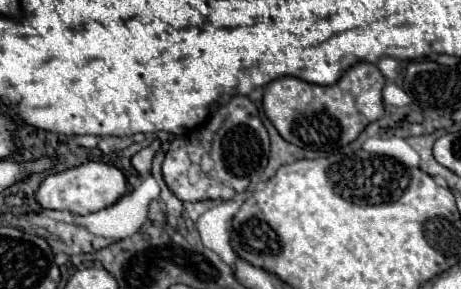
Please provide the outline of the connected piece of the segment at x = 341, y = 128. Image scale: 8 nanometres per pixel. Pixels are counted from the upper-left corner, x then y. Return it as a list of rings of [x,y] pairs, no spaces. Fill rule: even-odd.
[[[369,62],[355,64],[333,86],[319,86],[295,76],[283,76],[265,86],[263,108],[287,142],[301,148],[327,152],[347,146],[365,130],[367,124],[383,116],[383,86],[385,76],[375,64]]]

